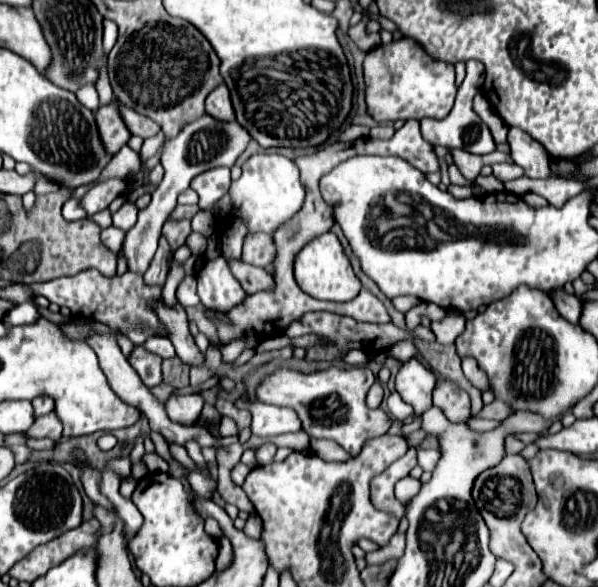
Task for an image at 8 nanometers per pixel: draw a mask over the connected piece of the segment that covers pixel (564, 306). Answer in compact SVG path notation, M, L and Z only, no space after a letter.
M554 288L550 292L550 298L562 318L566 318L572 324L578 324L578 318L582 312L582 302L574 294L566 294L564 288Z

